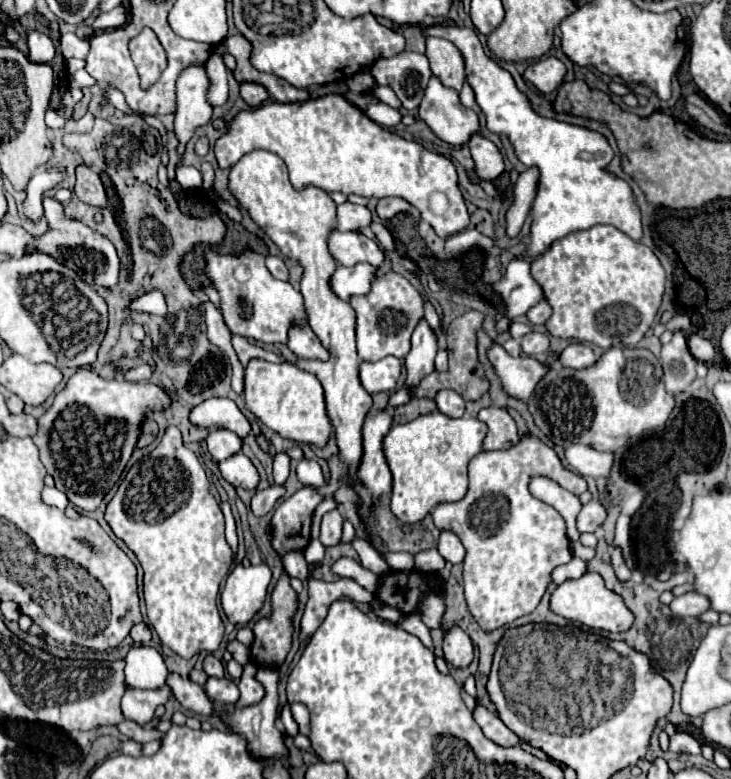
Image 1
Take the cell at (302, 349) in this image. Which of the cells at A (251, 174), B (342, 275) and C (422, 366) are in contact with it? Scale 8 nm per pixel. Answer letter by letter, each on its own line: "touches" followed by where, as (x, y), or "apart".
A: touches (320, 343)
B: apart
C: apart

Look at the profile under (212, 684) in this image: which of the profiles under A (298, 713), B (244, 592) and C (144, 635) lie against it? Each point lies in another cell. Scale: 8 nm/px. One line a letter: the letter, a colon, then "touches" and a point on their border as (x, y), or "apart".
A: apart
B: apart
C: apart

